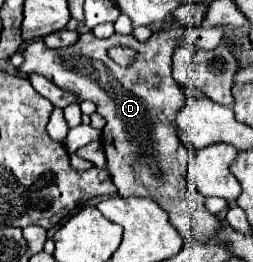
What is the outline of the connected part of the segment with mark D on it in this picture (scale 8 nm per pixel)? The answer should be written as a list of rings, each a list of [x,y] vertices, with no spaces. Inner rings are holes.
[[[167,29],[153,33],[145,43],[137,41],[133,35],[121,33],[115,33],[109,39],[97,39],[93,31],[87,31],[75,45],[65,49],[49,49],[43,39],[39,39],[25,47],[25,61],[19,71],[23,75],[41,73],[57,87],[75,93],[79,101],[93,101],[97,105],[97,113],[109,123],[109,127],[103,129],[101,145],[107,157],[107,173],[111,175],[119,197],[149,197],[163,211],[167,211],[171,225],[183,239],[211,241],[211,237],[223,229],[223,221],[219,221],[215,213],[207,211],[205,201],[187,201],[185,173],[189,149],[183,147],[181,139],[177,137],[175,125],[175,115],[185,105],[185,93],[183,87],[171,79],[171,55],[181,41],[211,51],[223,41],[223,29]],[[111,45],[135,47],[135,63],[131,67],[119,67],[105,55],[107,47]]]

